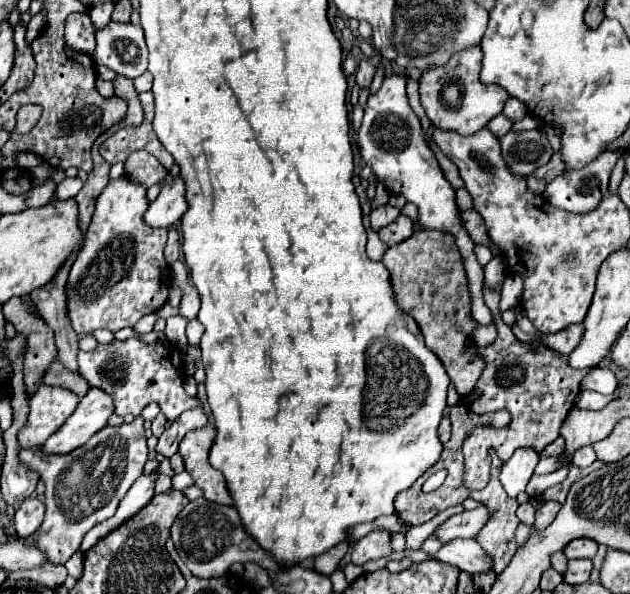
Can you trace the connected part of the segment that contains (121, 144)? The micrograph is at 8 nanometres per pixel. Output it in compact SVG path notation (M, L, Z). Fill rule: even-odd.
M142 92L140 102L144 108L142 124L120 128L100 146L100 154L106 162L110 162L110 164L124 162L136 150L146 150L146 152L148 150L166 150L152 130L152 118L154 118L154 96L152 96L152 92Z

